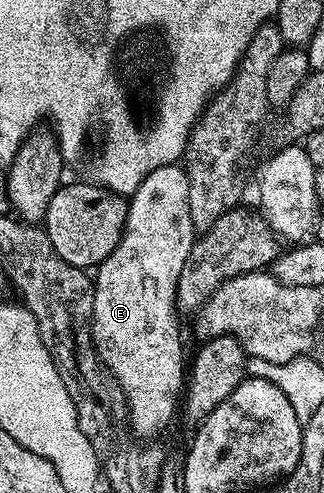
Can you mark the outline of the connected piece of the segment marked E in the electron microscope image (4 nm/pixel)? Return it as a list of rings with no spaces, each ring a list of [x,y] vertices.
[[[181,163],[165,164],[159,168],[154,168],[148,178],[144,178],[144,182],[140,182],[140,186],[134,191],[134,195],[129,197],[126,206],[126,225],[122,227],[122,237],[116,246],[116,250],[112,250],[112,254],[108,254],[108,258],[104,263],[99,264],[96,269],[96,275],[93,277],[94,285],[94,327],[92,335],[94,338],[94,348],[98,351],[98,356],[102,359],[102,365],[108,369],[114,378],[114,383],[118,385],[125,401],[126,411],[128,413],[128,425],[135,437],[138,438],[154,438],[157,432],[162,432],[170,424],[170,419],[174,416],[174,411],[179,411],[180,397],[184,392],[184,364],[182,368],[182,328],[178,325],[180,319],[179,313],[176,311],[176,286],[180,278],[180,270],[184,270],[185,259],[188,258],[189,251],[192,250],[196,233],[192,226],[192,218],[188,214],[188,178],[186,177],[186,169]]]

